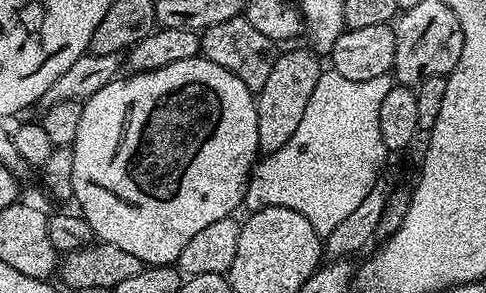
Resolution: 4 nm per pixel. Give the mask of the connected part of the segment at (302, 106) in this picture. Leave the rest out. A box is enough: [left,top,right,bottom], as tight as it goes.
[255,47,322,155]

